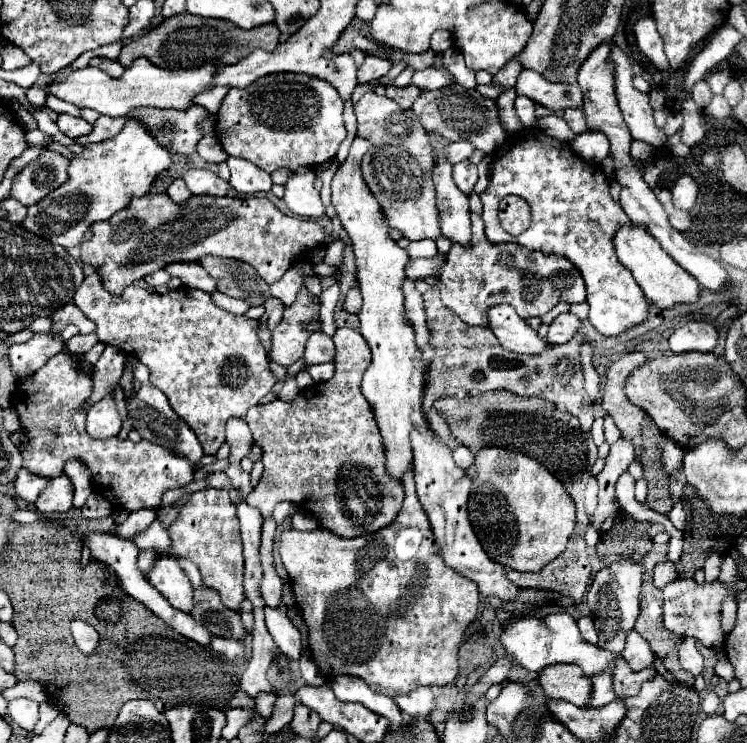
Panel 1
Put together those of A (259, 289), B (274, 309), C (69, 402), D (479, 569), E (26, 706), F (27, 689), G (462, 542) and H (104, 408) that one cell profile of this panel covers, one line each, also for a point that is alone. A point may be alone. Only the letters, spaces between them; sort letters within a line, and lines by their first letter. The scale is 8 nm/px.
A
B
C
D G
E
F
H

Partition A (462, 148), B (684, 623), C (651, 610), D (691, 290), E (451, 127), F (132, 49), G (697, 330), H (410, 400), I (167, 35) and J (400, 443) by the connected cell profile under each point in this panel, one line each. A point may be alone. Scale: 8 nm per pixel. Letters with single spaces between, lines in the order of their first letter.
A
B
C
D
E
F I
G
H J

